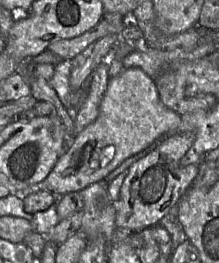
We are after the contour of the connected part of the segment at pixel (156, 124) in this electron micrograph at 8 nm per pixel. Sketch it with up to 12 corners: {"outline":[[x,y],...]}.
{"outline":[[138,67],[109,78],[98,117],[41,188],[60,197],[103,181],[176,129]]}

